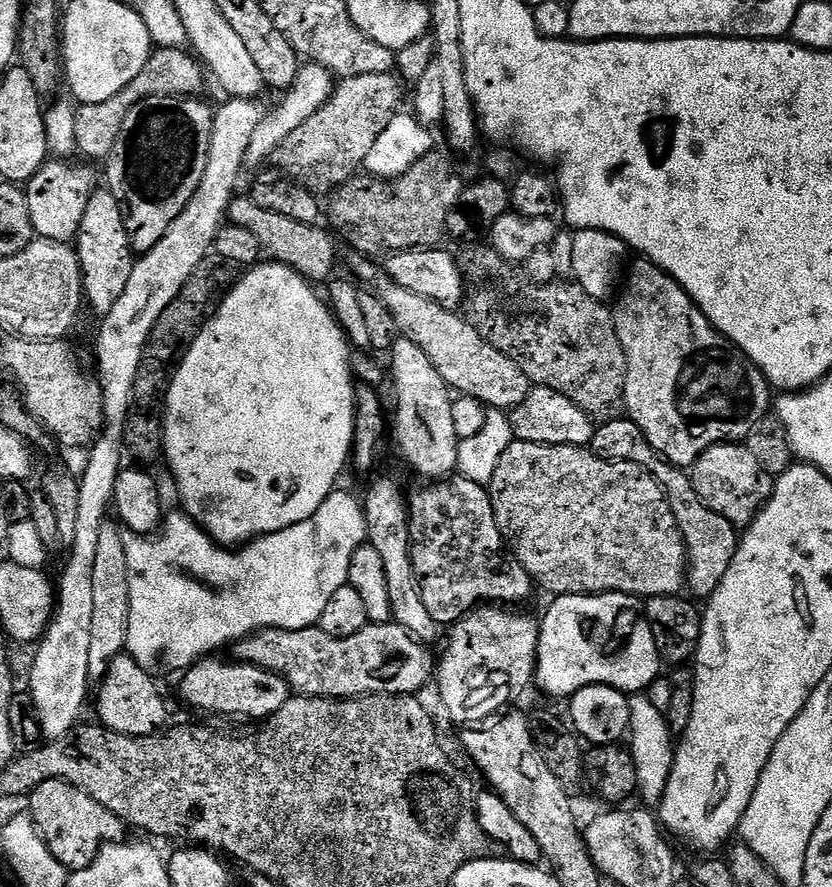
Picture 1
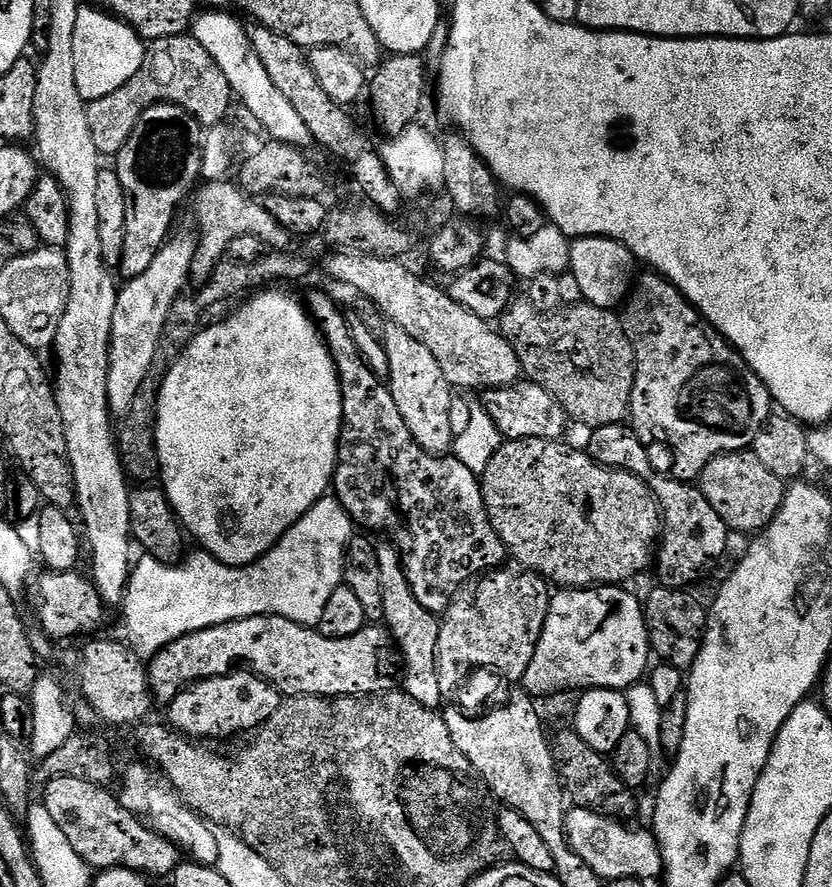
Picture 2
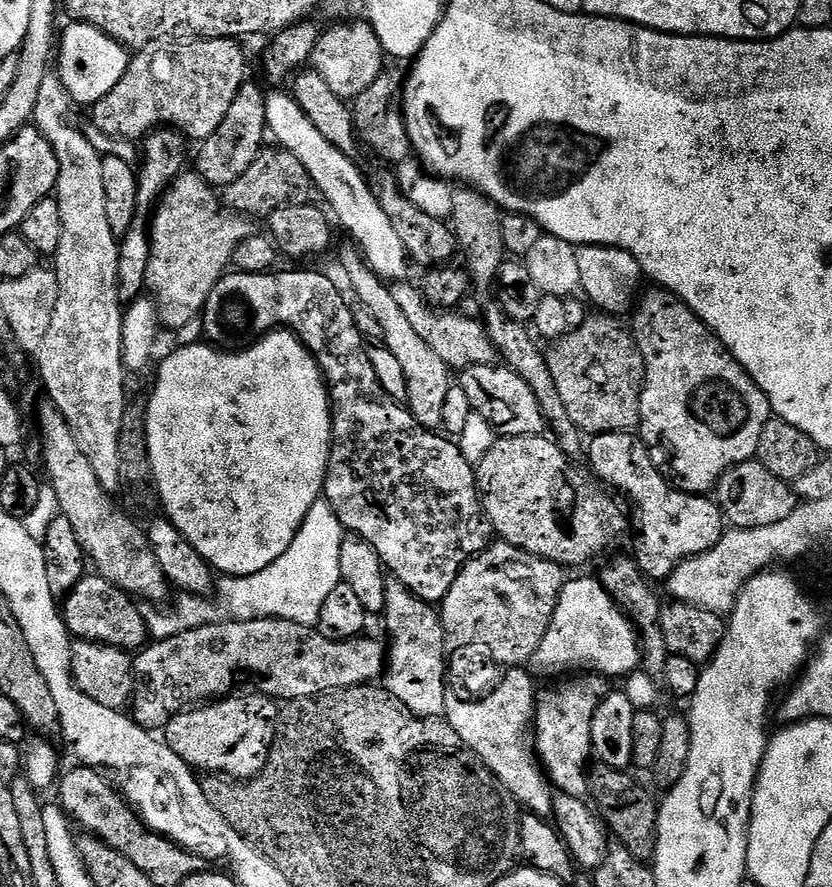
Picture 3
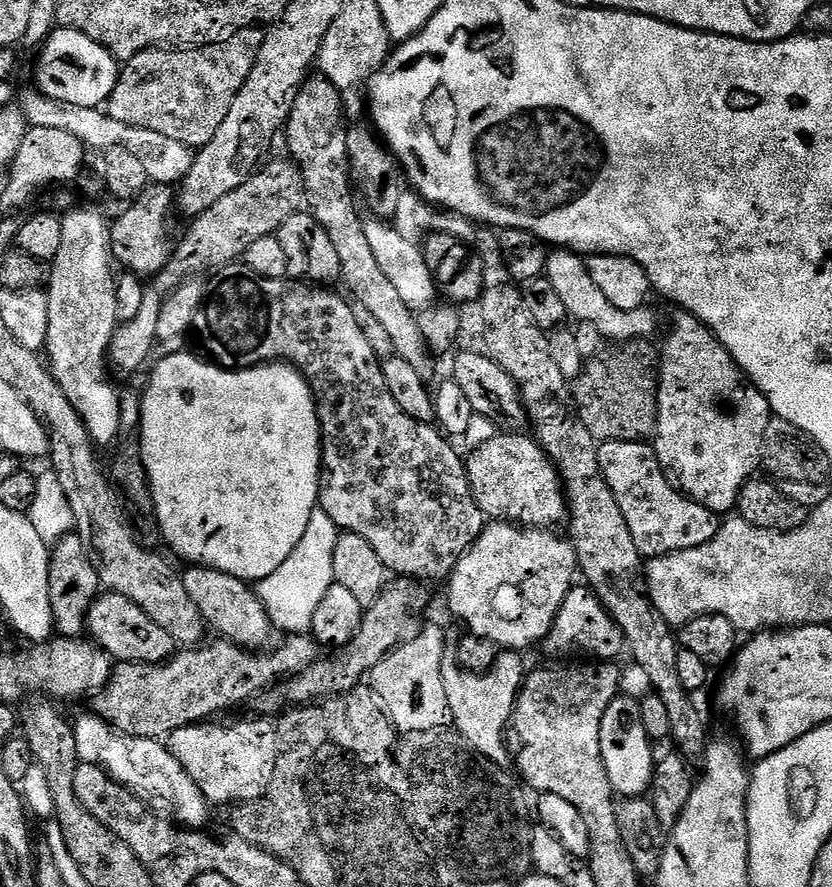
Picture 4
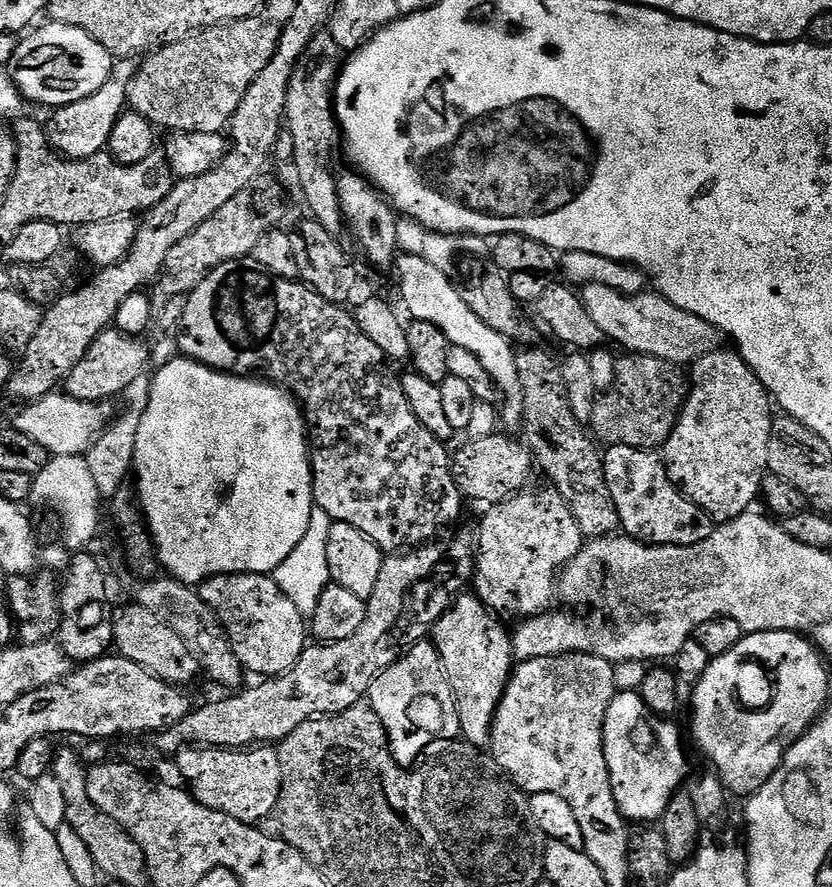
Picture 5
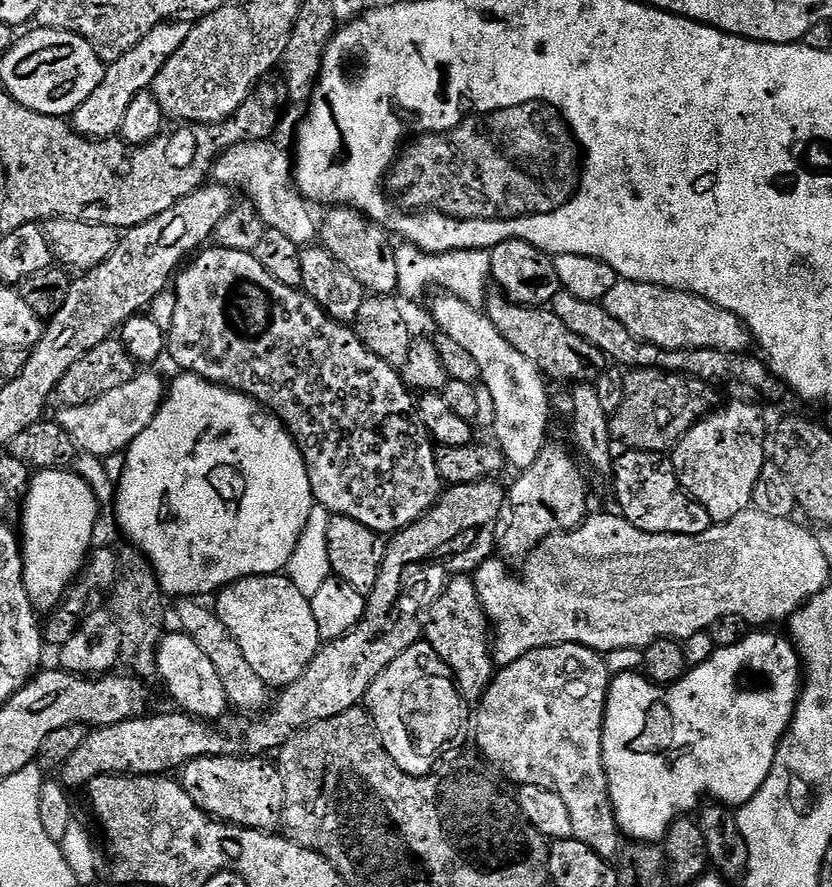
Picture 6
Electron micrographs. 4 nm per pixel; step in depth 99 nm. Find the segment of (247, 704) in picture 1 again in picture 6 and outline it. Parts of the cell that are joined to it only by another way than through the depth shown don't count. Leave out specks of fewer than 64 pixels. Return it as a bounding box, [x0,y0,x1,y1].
[178,756,284,830]

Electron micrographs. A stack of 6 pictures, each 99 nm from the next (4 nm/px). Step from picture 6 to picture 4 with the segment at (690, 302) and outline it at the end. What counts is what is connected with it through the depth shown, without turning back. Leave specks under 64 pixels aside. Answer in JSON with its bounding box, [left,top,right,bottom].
[546,250,656,342]

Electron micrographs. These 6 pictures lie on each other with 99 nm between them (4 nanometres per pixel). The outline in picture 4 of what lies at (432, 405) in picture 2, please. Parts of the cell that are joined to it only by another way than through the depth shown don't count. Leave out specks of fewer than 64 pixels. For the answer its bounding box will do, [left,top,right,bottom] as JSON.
[286,74,433,374]

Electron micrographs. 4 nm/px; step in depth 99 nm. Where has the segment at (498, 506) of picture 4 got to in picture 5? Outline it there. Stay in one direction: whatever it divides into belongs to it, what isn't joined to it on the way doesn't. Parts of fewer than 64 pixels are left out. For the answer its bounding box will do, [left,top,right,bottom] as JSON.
[450,434,534,506]

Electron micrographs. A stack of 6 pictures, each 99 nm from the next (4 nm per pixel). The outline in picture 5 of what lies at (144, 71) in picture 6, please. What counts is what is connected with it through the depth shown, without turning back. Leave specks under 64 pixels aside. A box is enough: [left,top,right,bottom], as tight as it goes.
[46,59,138,160]

